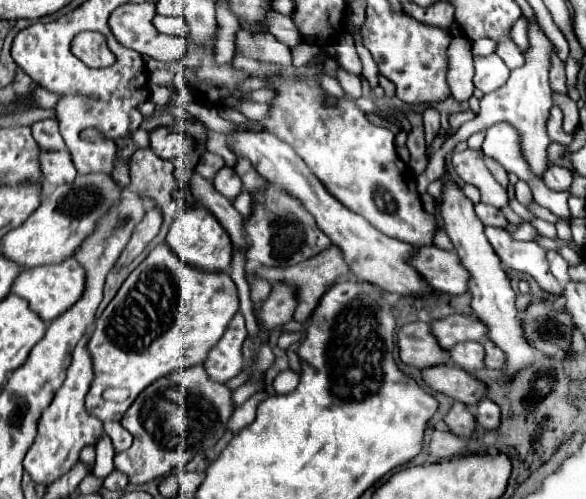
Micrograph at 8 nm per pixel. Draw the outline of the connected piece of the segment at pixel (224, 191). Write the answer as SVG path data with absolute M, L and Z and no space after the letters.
M225 167L225 169L217 171L217 175L213 177L213 185L221 195L225 195L231 201L241 193L241 187L243 187L239 175L231 167Z

